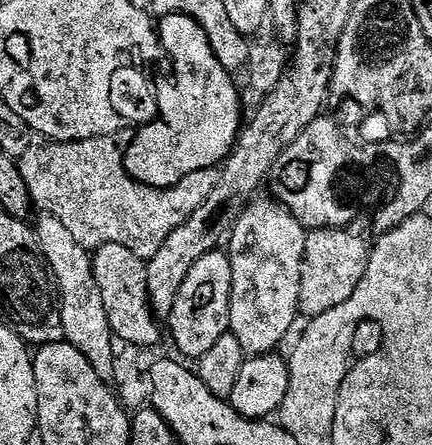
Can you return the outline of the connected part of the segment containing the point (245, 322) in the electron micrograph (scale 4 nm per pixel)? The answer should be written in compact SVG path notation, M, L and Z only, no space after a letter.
M254 200L236 221L227 254L232 271L230 289L230 334L235 335L246 356L261 356L276 350L289 329L296 324L301 285L311 273L307 261L307 239L304 226L290 215L289 211L275 201Z

